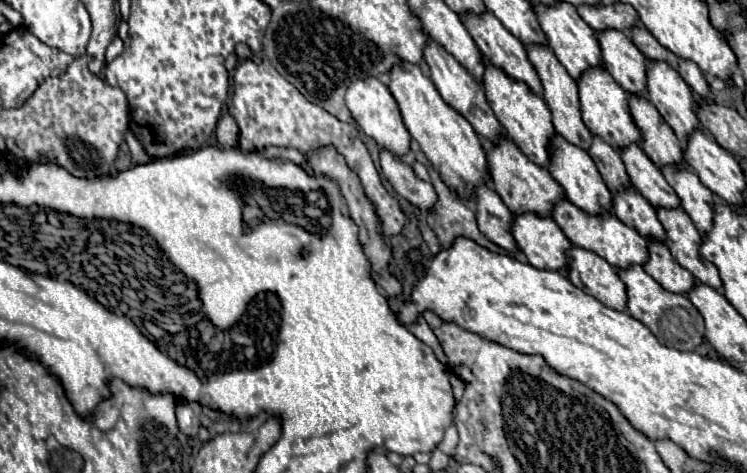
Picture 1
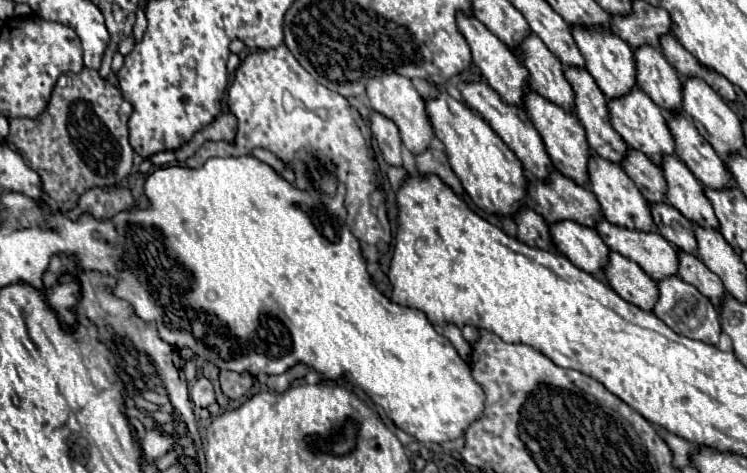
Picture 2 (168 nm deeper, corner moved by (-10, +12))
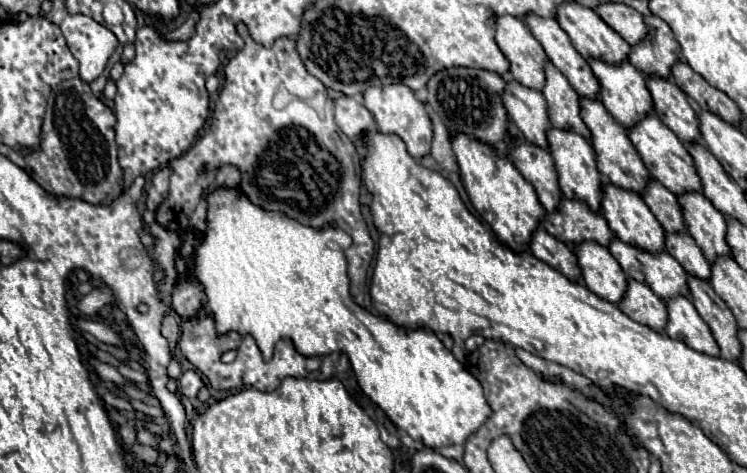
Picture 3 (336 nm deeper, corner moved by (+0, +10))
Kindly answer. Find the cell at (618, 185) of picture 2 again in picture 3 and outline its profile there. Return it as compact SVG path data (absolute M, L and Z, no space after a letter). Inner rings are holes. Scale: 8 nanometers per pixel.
M607 184L603 188L601 212L603 212L605 220L609 222L609 228L617 234L617 238L621 238L621 242L629 242L631 246L637 246L639 250L649 250L653 254L663 252L663 248L665 248L665 230L657 222L657 218L653 218L653 212L649 210L649 206L645 206L645 202L639 194L623 190L623 188L613 186L613 184Z

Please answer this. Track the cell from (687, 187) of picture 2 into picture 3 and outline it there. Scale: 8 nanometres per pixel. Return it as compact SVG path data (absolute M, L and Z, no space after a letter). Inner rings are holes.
M683 194L679 196L679 204L683 206L683 216L689 234L703 250L703 256L713 262L721 254L729 254L729 246L725 246L725 216L703 196L703 194Z

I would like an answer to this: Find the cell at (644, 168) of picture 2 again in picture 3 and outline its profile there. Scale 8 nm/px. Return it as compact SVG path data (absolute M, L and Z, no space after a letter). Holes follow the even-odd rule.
M651 180L641 196L667 232L687 232L685 220L681 218L681 204L677 202L677 196L669 192L663 184Z

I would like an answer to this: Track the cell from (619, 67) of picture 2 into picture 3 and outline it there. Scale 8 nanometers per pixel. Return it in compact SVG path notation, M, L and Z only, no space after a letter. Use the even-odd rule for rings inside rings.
M589 60L589 66L599 80L599 86L601 86L599 98L603 102L603 106L627 130L631 130L637 122L641 122L645 116L649 116L653 112L653 98L649 98L649 90L645 86L645 74L637 72L635 66L631 66L629 62L623 62L619 66L609 66L601 60Z

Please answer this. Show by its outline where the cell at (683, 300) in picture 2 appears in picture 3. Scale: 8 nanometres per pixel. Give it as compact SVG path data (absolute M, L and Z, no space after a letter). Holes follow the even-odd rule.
M679 296L669 300L667 312L669 324L665 328L665 334L669 334L669 338L681 338L681 342L693 346L693 350L701 350L701 354L719 356L719 346L709 326L703 322L689 298Z

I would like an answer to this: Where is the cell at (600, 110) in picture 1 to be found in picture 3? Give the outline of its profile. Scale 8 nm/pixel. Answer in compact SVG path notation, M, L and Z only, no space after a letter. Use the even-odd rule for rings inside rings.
M647 116L637 126L633 126L629 130L629 138L635 144L641 160L649 168L651 176L657 178L657 182L661 182L667 190L671 190L677 196L687 194L689 190L693 190L693 192L703 190L703 184L701 184L699 174L695 170L695 162L693 162L691 154L687 152L685 144L681 144L681 140L657 116Z

